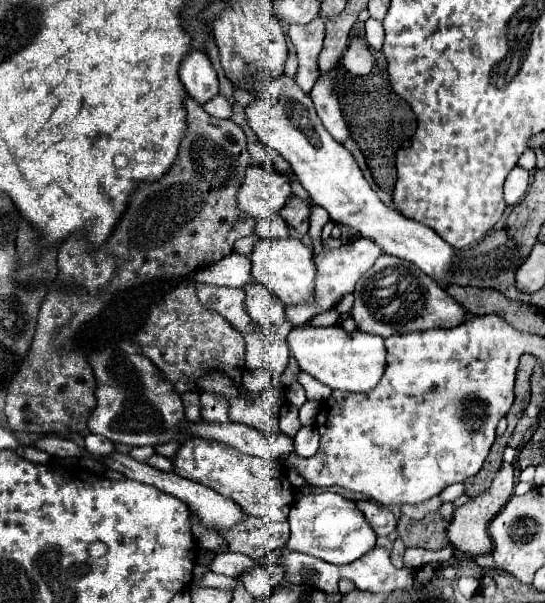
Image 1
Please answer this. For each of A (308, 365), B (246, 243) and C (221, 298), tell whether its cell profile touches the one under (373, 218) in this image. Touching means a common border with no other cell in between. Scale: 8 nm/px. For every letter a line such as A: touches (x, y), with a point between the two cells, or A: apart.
A: apart
B: apart
C: apart

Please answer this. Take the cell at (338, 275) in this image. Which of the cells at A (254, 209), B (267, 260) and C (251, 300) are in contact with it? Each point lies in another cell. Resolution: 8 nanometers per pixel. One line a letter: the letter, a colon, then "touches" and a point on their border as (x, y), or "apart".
A: apart
B: touches (312, 286)
C: touches (286, 316)

